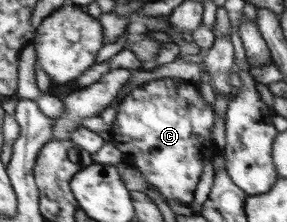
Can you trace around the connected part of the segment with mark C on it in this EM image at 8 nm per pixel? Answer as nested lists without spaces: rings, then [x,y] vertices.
[[[166,77],[137,86],[122,98],[112,123],[111,141],[122,151],[124,163],[136,166],[167,199],[187,206],[194,201],[206,165],[204,153],[221,152],[212,143],[216,113],[194,85]]]

